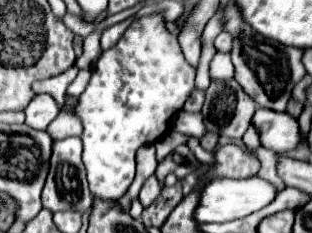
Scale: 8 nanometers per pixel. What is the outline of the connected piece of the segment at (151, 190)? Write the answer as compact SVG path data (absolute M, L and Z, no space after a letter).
M150 176L150 178L148 178L148 182L142 186L138 200L142 202L142 206L144 206L144 208L148 208L148 204L152 204L152 202L156 200L156 196L158 196L158 194L160 194L158 180L156 180L154 176Z

